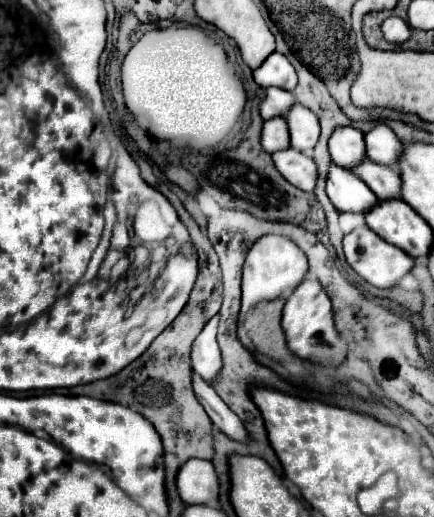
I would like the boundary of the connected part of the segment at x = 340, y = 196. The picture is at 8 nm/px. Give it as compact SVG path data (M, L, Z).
M332 162L328 180L326 180L326 194L332 200L332 204L340 212L366 212L372 208L372 204L378 202L378 198L372 194L364 182L350 170L342 168Z

